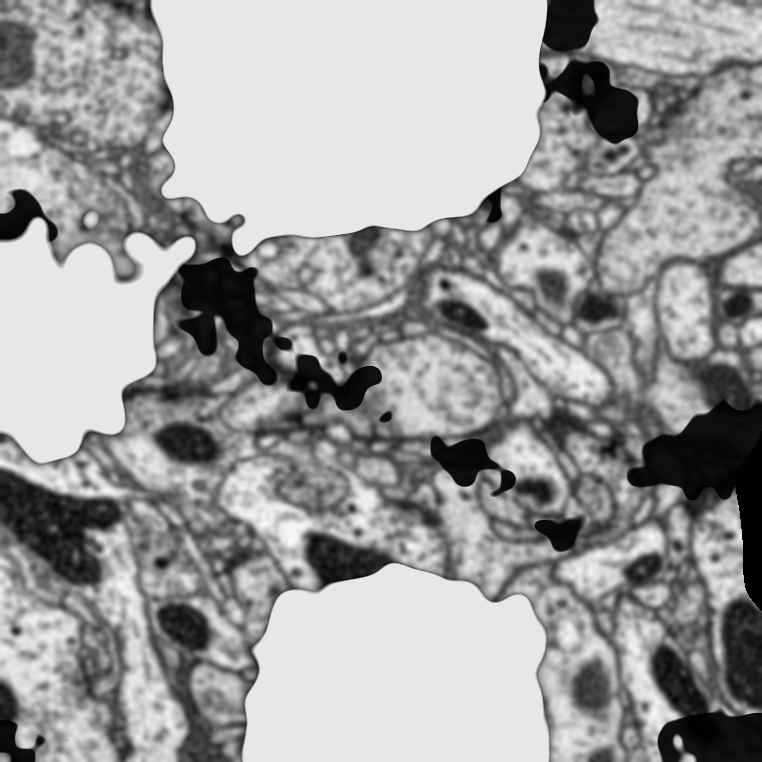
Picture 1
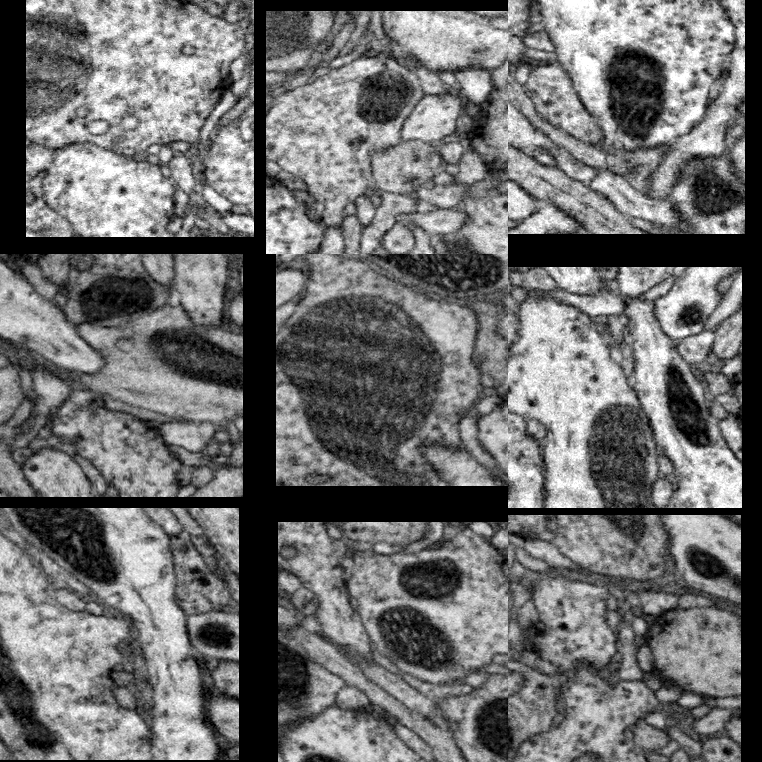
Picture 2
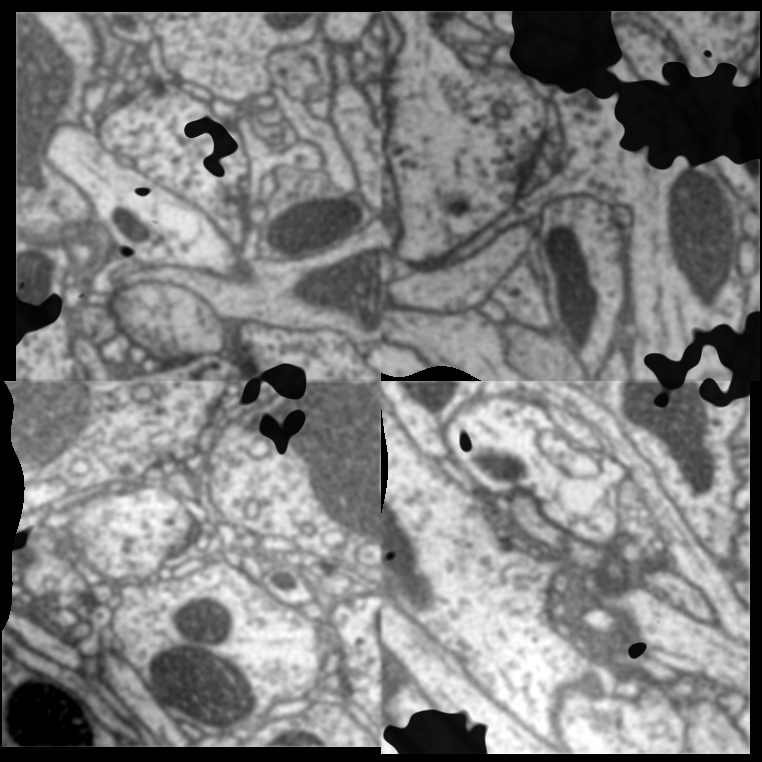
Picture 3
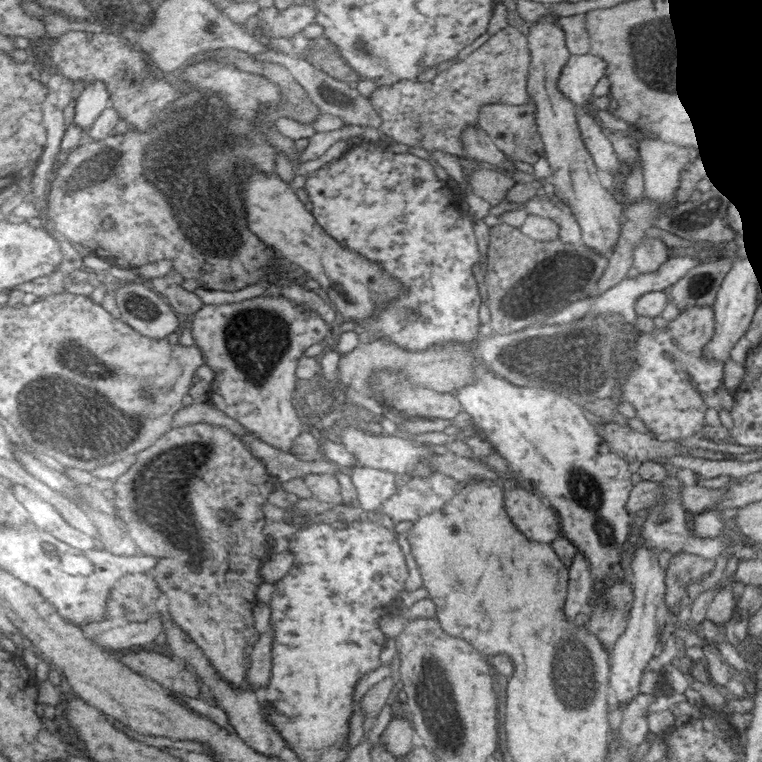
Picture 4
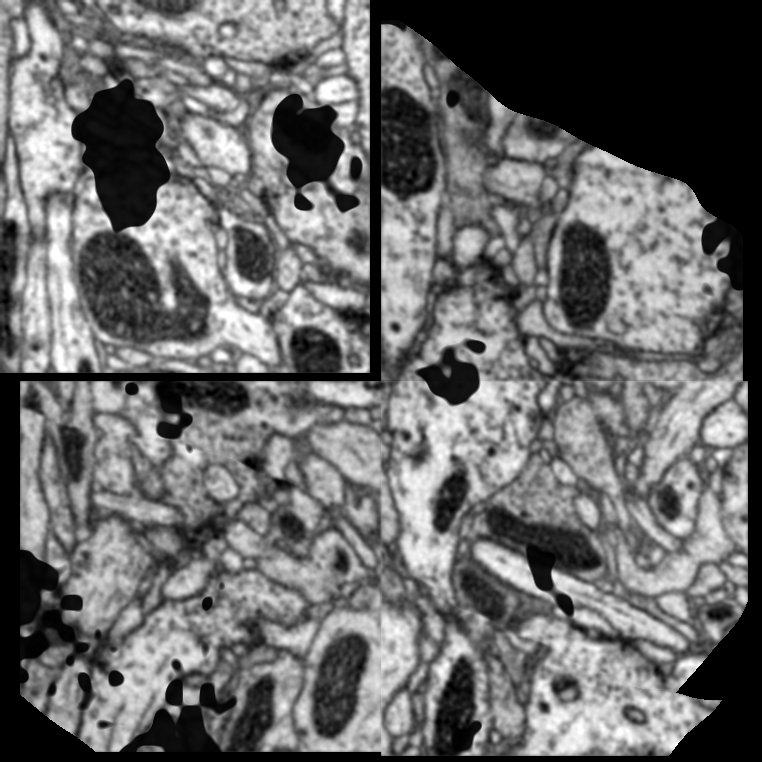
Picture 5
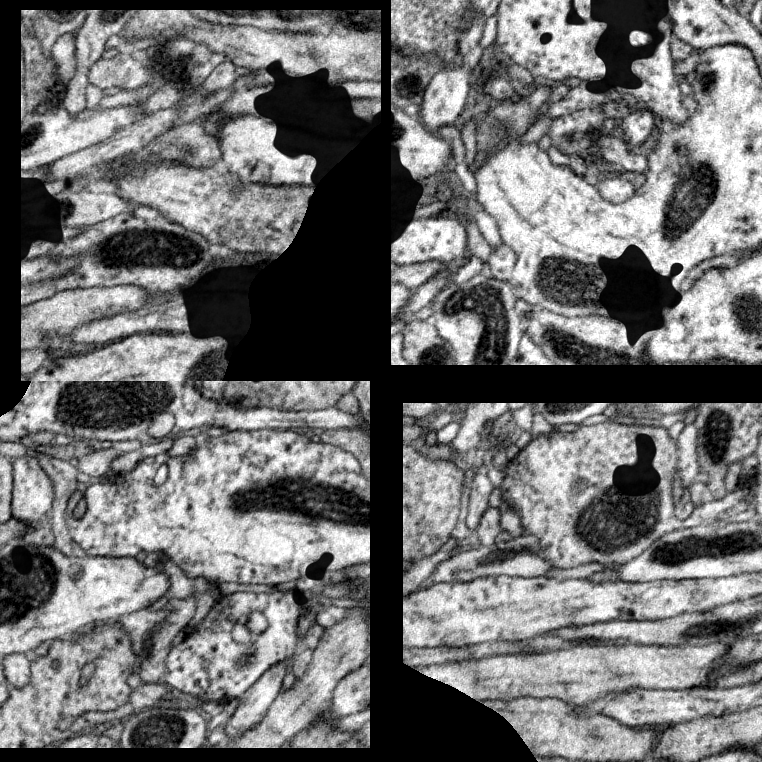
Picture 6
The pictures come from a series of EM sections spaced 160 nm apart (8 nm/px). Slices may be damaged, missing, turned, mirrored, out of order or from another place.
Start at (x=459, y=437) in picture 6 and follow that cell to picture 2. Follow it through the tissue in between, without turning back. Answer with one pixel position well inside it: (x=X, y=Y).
(x=121, y=207)

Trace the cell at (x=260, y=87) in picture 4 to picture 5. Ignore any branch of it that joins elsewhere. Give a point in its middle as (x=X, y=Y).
(x=338, y=219)

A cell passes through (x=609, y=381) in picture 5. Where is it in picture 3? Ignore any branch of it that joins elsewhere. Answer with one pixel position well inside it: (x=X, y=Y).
(x=342, y=173)

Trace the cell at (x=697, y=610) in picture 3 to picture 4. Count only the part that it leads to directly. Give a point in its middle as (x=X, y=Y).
(x=161, y=668)

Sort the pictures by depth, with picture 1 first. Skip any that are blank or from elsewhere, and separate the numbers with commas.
1, 2, 3, 4, 5, 6

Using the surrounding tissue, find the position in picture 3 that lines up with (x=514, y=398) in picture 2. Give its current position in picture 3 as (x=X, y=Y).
(x=594, y=187)

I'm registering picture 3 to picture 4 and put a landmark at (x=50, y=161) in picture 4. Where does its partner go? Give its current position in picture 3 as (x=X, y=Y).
(x=197, y=430)

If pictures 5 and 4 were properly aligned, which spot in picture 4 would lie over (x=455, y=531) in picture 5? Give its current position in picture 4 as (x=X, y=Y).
(x=481, y=340)

